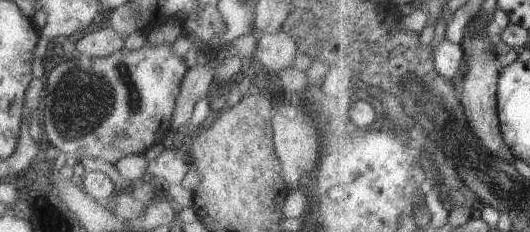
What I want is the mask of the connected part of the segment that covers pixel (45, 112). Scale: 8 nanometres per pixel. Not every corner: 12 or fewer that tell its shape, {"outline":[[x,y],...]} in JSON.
{"outline":[[171,44],[45,73],[48,143],[112,164],[162,144]]}

